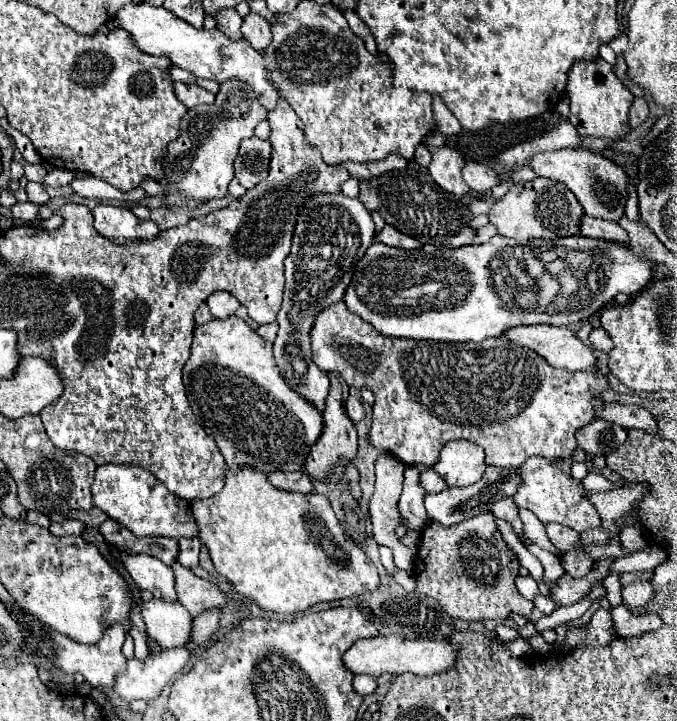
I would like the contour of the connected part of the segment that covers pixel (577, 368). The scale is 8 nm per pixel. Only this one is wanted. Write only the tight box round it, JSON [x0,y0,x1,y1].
[508,324,598,372]

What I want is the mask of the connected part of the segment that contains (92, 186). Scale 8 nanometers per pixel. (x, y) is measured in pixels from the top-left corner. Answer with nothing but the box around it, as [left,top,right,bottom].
[72,178,118,200]

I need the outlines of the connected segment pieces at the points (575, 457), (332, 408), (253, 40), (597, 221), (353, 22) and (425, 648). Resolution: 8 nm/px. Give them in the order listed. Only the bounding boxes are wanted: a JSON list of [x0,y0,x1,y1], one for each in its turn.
[[570,448,598,472],[304,372,358,478],[242,12,272,50],[580,216,628,244],[344,12,376,54],[344,636,458,676]]

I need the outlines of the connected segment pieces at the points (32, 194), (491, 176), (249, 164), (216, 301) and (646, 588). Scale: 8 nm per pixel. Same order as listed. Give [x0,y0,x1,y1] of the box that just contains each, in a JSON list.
[[26,182,50,206],[462,162,500,192],[234,136,272,188],[206,292,240,318],[622,580,654,616]]

